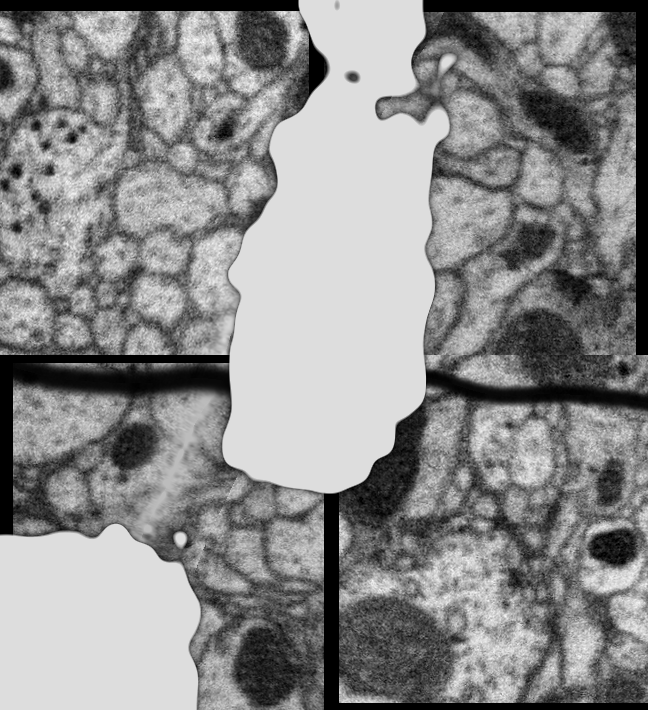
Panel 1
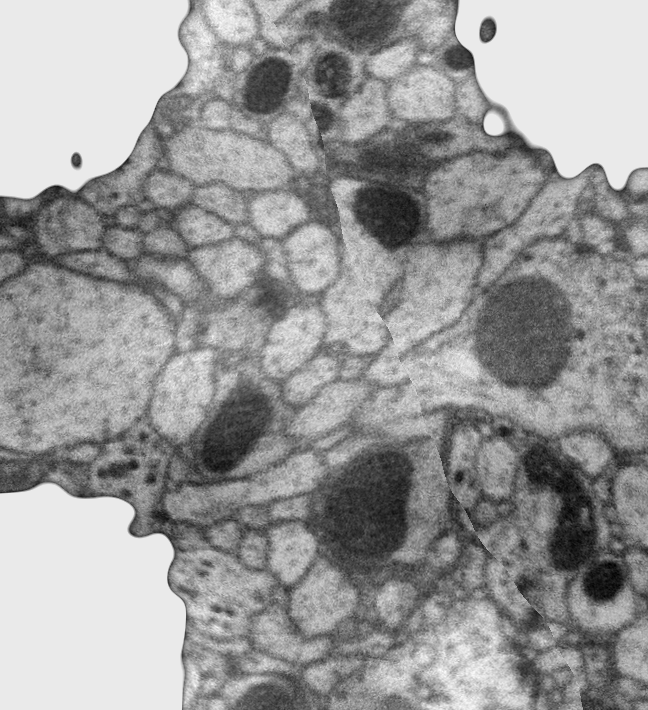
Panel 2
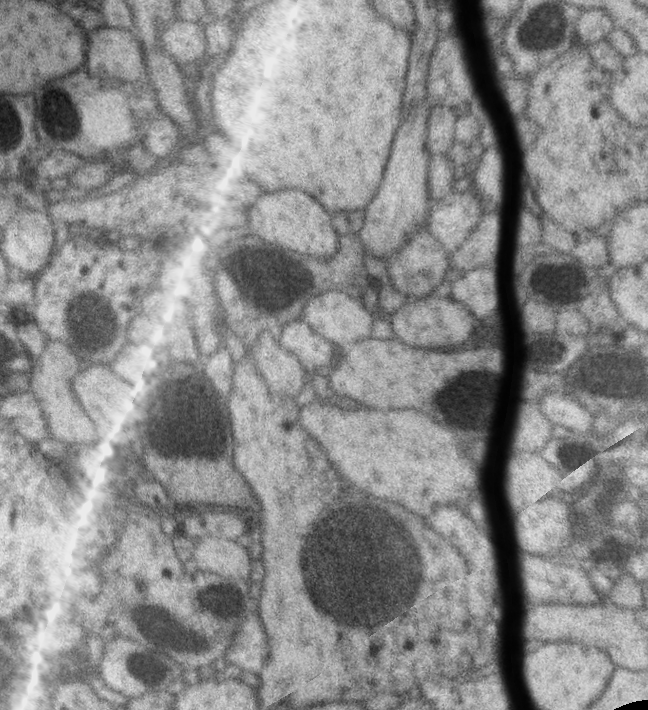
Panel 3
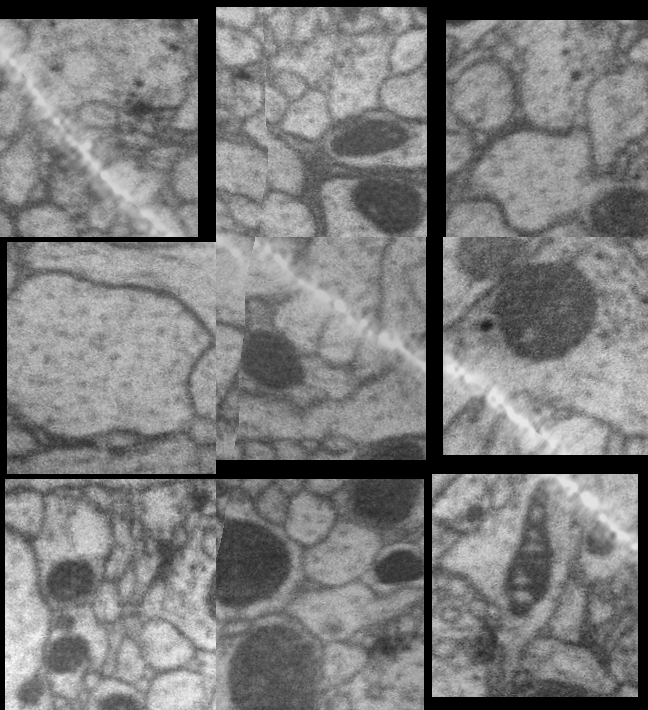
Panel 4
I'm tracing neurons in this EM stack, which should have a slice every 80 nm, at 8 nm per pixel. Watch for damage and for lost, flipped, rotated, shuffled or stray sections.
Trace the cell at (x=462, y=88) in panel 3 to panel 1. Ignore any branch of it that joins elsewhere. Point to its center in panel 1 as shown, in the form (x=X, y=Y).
(x=20, y=315)

